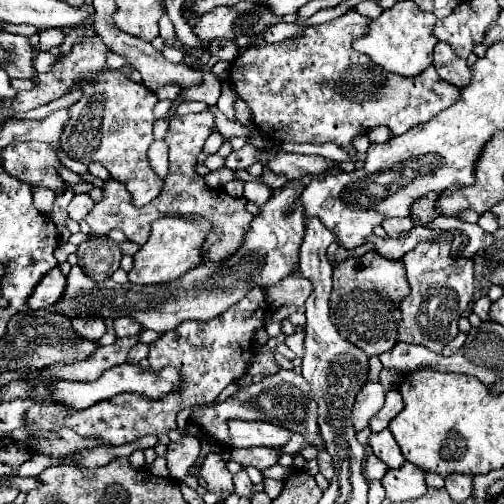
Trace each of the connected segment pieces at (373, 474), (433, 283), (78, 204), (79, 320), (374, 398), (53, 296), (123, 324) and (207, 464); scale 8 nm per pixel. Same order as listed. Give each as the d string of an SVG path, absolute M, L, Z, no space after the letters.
M369 454L365 458L365 476L367 476L367 480L381 480L387 470L389 470L387 464L381 462L375 454Z
M451 230L445 238L419 242L401 258L411 284L411 294L401 302L403 322L399 326L399 342L419 344L439 354L459 334L457 322L473 300L473 262L463 258L453 260L449 256L455 236L457 230Z
M75 194L75 198L67 206L67 214L69 214L69 218L81 222L91 212L93 206L95 206L95 202L87 194Z
M77 316L77 318L71 318L71 324L77 330L77 334L81 334L83 338L89 338L89 340L99 340L105 334L105 320L101 320L101 318Z
M367 382L361 388L361 394L357 394L353 404L353 414L351 414L355 432L367 428L369 420L381 410L383 402L385 402L385 390L379 382Z
M59 268L49 270L49 274L45 274L45 278L37 284L31 296L31 308L41 310L53 306L55 302L59 302L59 298L63 298L65 286L67 286L67 278L61 274L61 270Z
M117 318L115 320L115 334L117 338L125 338L125 336L135 336L141 332L141 324L133 318Z
M209 454L205 460L203 460L203 466L201 466L201 478L205 478L207 482L207 490L209 492L219 492L223 496L223 500L235 492L235 486L233 486L233 474L225 468L225 462L221 458L221 454Z

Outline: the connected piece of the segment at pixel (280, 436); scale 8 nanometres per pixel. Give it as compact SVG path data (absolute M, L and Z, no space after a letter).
M229 420L229 444L231 448L249 448L249 446L285 446L291 438L291 432L267 424L267 422L245 422Z

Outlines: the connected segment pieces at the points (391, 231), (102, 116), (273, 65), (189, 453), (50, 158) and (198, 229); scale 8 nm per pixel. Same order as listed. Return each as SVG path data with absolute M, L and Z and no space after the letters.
M387 218L383 222L383 228L391 238L403 238L413 228L413 222L411 218Z
M101 70L93 80L81 80L83 96L69 108L69 120L61 134L61 148L73 160L83 164L99 162L119 180L133 198L137 208L149 204L163 188L163 180L153 172L147 148L153 142L153 108L157 94L129 80L121 70Z
M349 10L337 20L309 26L305 30L305 36L299 40L287 38L279 44L261 42L259 46L245 48L231 62L229 80L237 96L241 96L241 100L245 100L251 108L255 126L279 142L335 142L339 146L351 146L353 138L363 134L363 130L371 130L383 124L391 128L393 134L403 134L457 102L459 88L441 80L433 66L429 66L425 74L419 74L417 78L401 78L397 74L385 74L385 70L373 66L373 62L369 62L365 54L357 54L351 44L367 32L370 22L367 16L361 16L357 10Z
M185 434L181 442L171 442L167 446L167 468L173 480L181 480L187 470L199 460L201 444L195 436Z
M25 142L13 144L3 150L3 168L23 182L39 184L51 188L53 192L61 192L63 180L57 174L61 166L55 148L45 142Z
M165 216L153 222L149 240L139 248L139 252L133 256L135 266L129 272L129 280L133 284L165 284L173 278L179 278L185 274L185 270L195 268L203 262L203 244L207 240L207 234L211 232L211 222L201 216Z

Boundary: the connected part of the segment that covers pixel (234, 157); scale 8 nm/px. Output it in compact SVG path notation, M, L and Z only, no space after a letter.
M245 144L241 150L229 154L229 158L225 160L225 166L231 170L247 170L255 162L261 162L259 150L253 144Z

